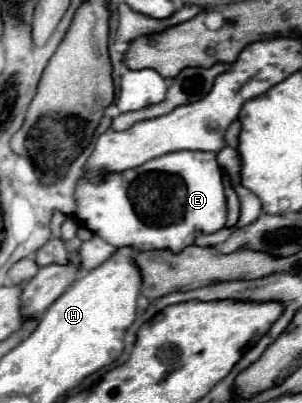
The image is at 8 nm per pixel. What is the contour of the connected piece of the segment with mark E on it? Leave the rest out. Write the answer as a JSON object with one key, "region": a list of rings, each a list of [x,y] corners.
{"region":[[[180,150],[152,158],[134,170],[114,174],[114,178],[108,178],[106,182],[102,182],[102,186],[90,186],[90,182],[82,182],[80,178],[76,186],[76,220],[116,248],[130,246],[134,250],[172,250],[174,254],[178,254],[186,246],[194,244],[196,232],[212,234],[226,226],[228,208],[222,176],[224,174],[216,162],[216,152]]]}

